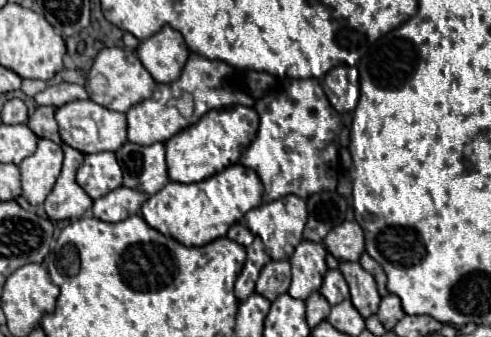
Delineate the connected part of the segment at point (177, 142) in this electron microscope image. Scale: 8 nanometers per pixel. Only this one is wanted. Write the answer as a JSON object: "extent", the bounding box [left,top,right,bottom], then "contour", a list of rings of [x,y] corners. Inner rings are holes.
{"extent":[165,106,259,184],"contour":[[[247,106],[219,108],[203,114],[197,124],[177,132],[171,140],[165,142],[167,170],[171,180],[193,184],[225,170],[227,166],[237,164],[239,156],[247,150],[247,146],[255,138],[257,128],[259,128],[259,116],[253,108]]]}

